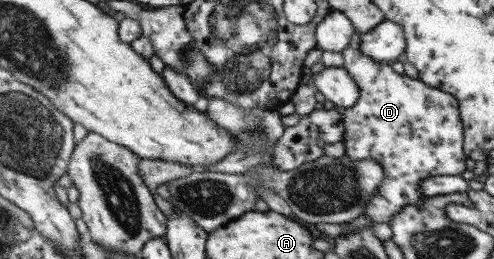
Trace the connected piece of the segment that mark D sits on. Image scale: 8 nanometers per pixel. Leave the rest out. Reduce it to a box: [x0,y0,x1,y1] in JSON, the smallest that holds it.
[342,31,467,223]

